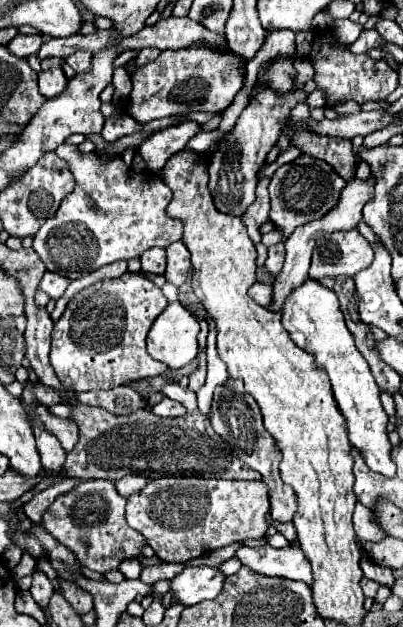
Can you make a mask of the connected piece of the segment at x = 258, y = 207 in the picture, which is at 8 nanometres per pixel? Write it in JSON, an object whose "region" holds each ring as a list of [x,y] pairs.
{"region":[[[260,178],[256,186],[256,200],[248,206],[248,210],[242,214],[242,224],[248,228],[248,234],[254,244],[260,242],[260,224],[268,220],[270,212],[270,198],[268,198],[268,184],[270,178]]]}

